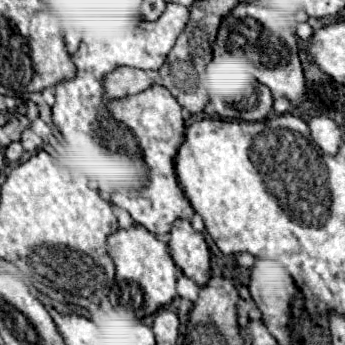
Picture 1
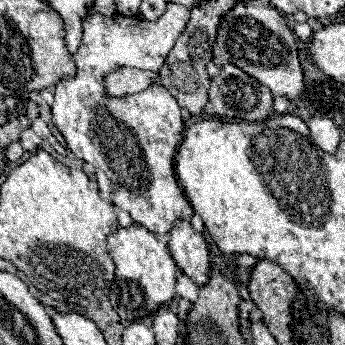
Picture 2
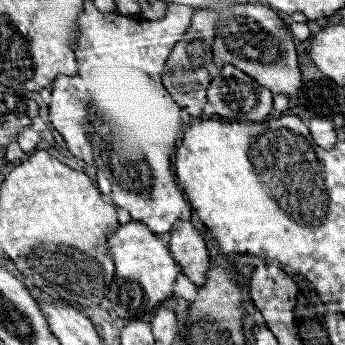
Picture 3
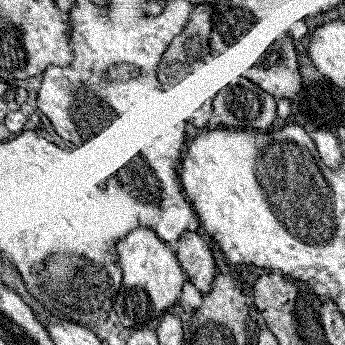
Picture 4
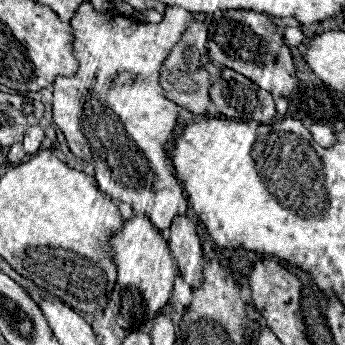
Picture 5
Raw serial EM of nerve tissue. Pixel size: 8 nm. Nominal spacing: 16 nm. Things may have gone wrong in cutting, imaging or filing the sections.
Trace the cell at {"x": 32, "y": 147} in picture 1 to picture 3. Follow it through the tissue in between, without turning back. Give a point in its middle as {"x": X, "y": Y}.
{"x": 28, "y": 140}

